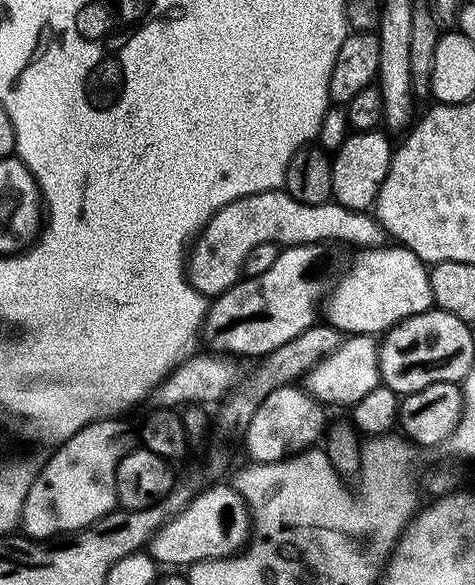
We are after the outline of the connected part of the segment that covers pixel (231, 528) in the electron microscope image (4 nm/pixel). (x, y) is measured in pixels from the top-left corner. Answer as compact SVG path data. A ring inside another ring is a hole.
M213 482L202 487L190 499L186 508L179 510L147 545L147 551L158 565L198 564L204 560L218 560L223 556L235 556L251 539L249 507L232 483Z

